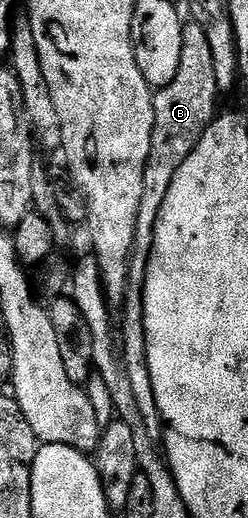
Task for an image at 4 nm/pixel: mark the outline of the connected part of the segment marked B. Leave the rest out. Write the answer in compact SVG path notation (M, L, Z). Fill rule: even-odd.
M188 20L181 31L181 63L177 63L177 75L173 75L173 83L158 90L153 97L155 103L153 139L149 147L149 159L145 163L145 187L141 191L141 208L137 211L137 231L133 239L131 258L127 264L129 267L127 290L121 306L121 312L123 312L122 364L125 374L129 377L138 410L141 411L145 431L149 431L149 439L157 443L163 440L164 427L163 417L159 414L157 407L157 395L153 395L153 379L149 375L147 344L145 343L143 284L147 274L147 260L151 254L157 215L161 215L161 203L165 203L169 183L173 183L173 175L177 175L181 163L189 159L193 147L197 147L201 135L215 120L217 116L215 104L218 103L219 96L221 96L221 90L213 68L213 50L209 47L209 39L195 20Z

